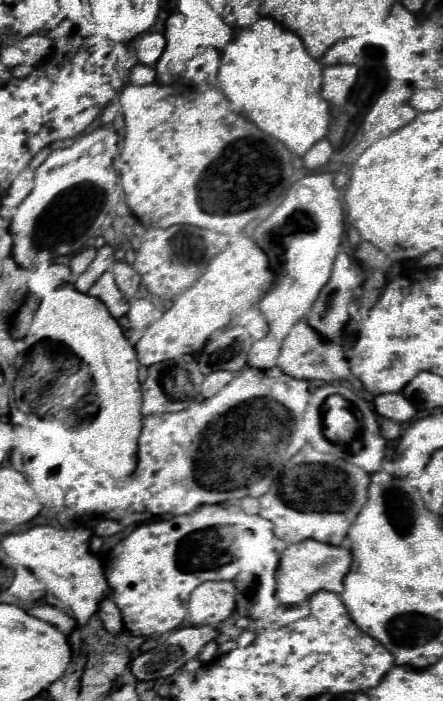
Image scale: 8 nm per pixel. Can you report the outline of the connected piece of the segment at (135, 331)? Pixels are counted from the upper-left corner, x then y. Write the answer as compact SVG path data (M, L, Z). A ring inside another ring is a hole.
M127 315L126 319L122 317L118 320L119 326L122 328L123 335L125 335L125 339L133 345L133 349L135 349L135 343L145 335L145 331L147 331L147 327L149 325L145 325L145 327L129 327L129 323L127 323Z

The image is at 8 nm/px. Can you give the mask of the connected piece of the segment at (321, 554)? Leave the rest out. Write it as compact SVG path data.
M305 539L301 543L289 545L283 551L281 563L279 563L277 593L285 603L301 603L309 595L313 595L321 589L339 593L341 591L341 581L343 581L349 565L351 565L351 551L345 549L345 547L327 545L327 543L319 543L319 541L313 541L313 539Z

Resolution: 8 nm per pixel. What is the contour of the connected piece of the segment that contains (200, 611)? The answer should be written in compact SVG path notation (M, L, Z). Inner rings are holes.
M205 581L189 597L193 625L219 625L235 609L235 585L231 581Z

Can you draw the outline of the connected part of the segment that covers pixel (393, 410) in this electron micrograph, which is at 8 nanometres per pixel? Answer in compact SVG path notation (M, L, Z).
M401 393L377 395L373 399L373 409L377 415L399 421L399 423L405 423L405 421L413 419L413 415L415 415L415 407Z

